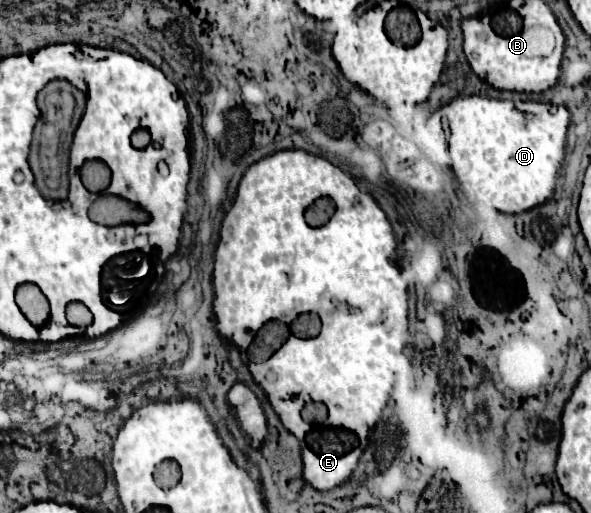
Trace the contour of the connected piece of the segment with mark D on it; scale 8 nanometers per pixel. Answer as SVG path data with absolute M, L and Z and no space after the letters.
M456 97L442 107L450 123L448 157L460 187L504 213L522 213L546 203L564 159L568 109L536 101Z

